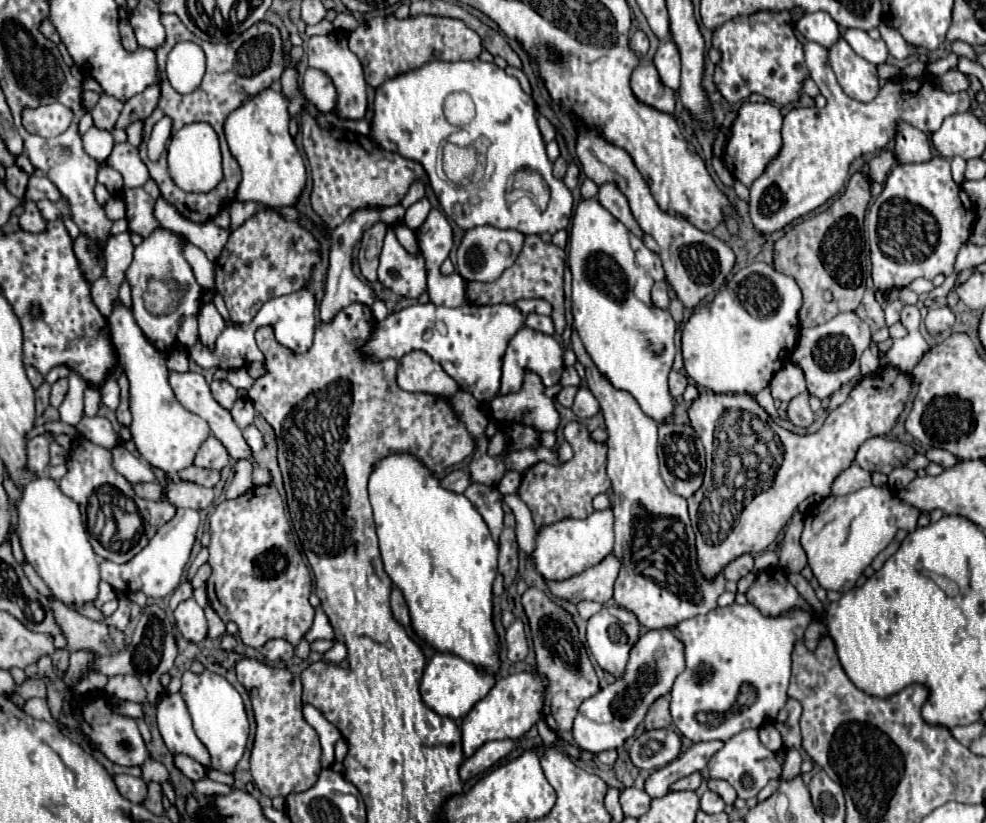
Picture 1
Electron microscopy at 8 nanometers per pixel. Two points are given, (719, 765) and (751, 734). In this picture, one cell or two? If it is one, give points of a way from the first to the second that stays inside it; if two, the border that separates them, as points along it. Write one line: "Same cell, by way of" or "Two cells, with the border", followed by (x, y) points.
Same cell, by way of (723, 756), (738, 752)

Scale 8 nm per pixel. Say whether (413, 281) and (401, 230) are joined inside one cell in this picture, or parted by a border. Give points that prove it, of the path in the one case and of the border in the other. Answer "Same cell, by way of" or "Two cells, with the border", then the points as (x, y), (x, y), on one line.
Two cells, with the border (393, 228), (399, 243), (405, 248), (407, 253), (415, 256), (420, 252)

